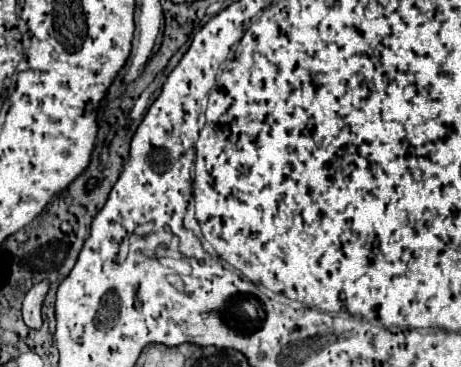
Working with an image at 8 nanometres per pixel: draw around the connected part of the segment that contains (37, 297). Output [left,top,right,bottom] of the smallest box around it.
[23,282,49,328]

